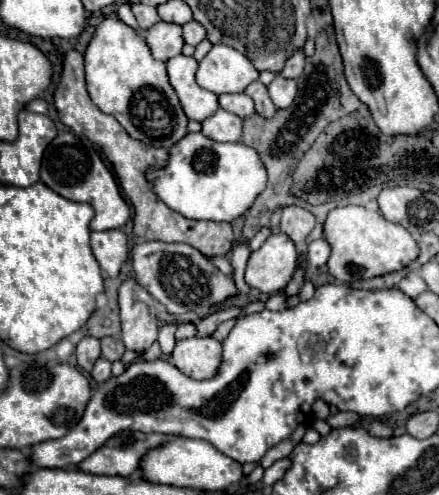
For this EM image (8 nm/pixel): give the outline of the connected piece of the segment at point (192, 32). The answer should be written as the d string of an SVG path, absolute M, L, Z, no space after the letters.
M188 21L182 25L182 37L188 45L198 45L200 41L206 39L206 31L204 31L204 27L200 27L200 23Z

